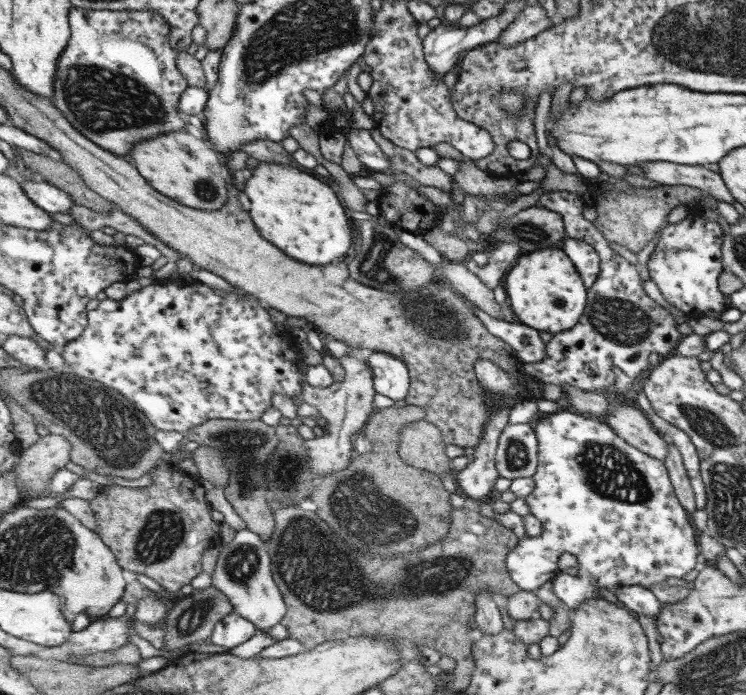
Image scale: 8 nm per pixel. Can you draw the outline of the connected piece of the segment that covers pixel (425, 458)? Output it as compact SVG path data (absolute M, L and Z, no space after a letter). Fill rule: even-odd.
M425 420L413 422L404 427L400 434L400 450L398 452L403 461L406 461L410 466L437 474L438 476L450 474L452 478L455 478L456 472L453 468L452 459L447 456L447 444L443 439L442 430L435 424Z

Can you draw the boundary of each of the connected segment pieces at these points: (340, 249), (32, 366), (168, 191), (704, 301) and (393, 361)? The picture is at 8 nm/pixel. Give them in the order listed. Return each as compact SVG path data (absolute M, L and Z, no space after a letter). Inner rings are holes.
M260 163L246 181L244 194L259 232L299 262L325 266L341 260L353 246L351 212L335 189L312 171L298 165Z
M4 336L2 348L19 362L29 366L28 370L45 369L45 350L41 346L25 336Z
M185 130L158 135L139 146L134 145L129 158L153 188L187 207L219 211L229 200L227 168L221 163L221 156L209 148L203 138L196 138Z
M692 213L677 223L665 223L657 233L657 243L648 258L648 275L663 298L687 317L703 315L707 310L721 313L727 309L726 296L717 289L721 266L721 228L713 220Z
M373 352L367 359L374 370L377 393L395 400L405 400L411 390L411 377L405 360L391 353Z

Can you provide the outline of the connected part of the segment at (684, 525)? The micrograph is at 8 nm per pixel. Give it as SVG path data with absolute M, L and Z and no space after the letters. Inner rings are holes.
M559 409L554 414L539 416L534 421L534 430L538 437L540 459L538 472L532 477L536 481L536 488L531 495L523 499L531 505L533 515L543 521L543 534L541 534L541 536L526 535L526 537L519 538L517 546L507 554L507 560L505 560L505 562L507 562L507 572L509 576L512 576L519 588L522 590L535 591L537 588L541 588L543 584L551 582L553 578L558 578L555 583L556 594L572 611L575 608L579 608L581 604L586 603L587 600L601 599L599 590L615 592L617 588L627 586L641 586L649 589L651 584L671 583L673 581L682 582L689 579L691 574L698 569L695 564L695 562L697 562L697 555L700 554L698 534L688 518L688 513L679 504L675 496L663 461L651 458L651 456L647 456L646 453L640 452L637 448L634 448L633 445L627 444L621 437L616 436L612 428L604 424L604 422L593 420L591 417L581 416L575 410L568 411ZM564 552L575 556L578 561L577 579L569 579L566 576L560 578L559 576L559 558L561 558L561 554Z

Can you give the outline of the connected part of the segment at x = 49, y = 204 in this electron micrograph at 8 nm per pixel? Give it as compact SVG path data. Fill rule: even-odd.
M33 178L21 181L27 195L47 213L68 213L76 206L75 199L62 188L57 188L47 180Z

